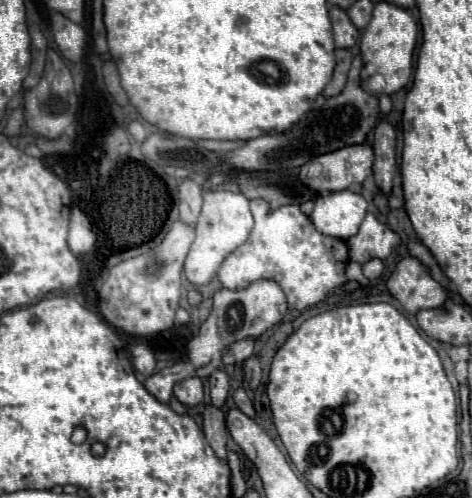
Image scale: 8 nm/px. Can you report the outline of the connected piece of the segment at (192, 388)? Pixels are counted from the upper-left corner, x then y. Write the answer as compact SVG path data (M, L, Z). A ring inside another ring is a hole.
M185 378L181 382L175 382L173 394L183 406L193 408L203 400L203 382L199 378Z

